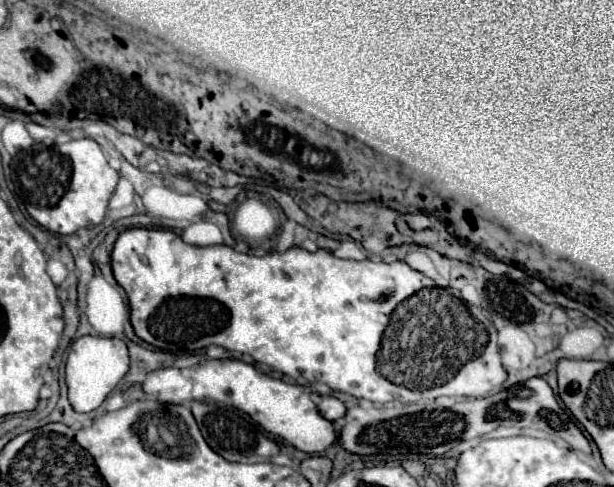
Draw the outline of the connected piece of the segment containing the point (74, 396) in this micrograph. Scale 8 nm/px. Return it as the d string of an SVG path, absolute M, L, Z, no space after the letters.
M81 336L71 344L67 364L65 364L65 382L69 384L69 400L77 412L91 412L105 396L117 386L117 380L129 370L127 346L119 338L105 336Z

